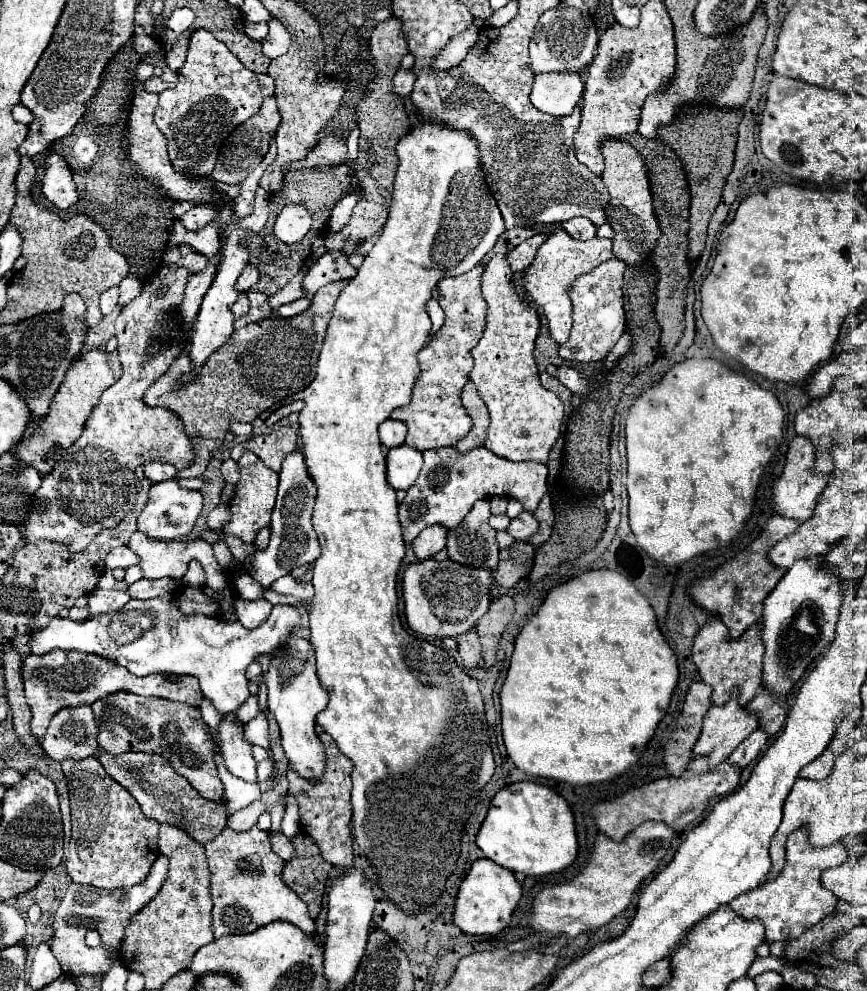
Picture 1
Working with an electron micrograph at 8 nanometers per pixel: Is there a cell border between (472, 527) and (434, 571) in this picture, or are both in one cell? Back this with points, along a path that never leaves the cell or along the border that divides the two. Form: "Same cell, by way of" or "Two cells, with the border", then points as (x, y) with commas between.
Two cells, with the border (448, 559), (454, 560), (459, 564), (464, 564), (465, 566), (470, 566), (473, 568), (484, 568), (487, 570), (494, 571)

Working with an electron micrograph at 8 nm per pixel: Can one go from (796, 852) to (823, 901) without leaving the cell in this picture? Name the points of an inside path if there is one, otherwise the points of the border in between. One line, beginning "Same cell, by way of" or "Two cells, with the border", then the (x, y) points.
Same cell, by way of (806, 878)

